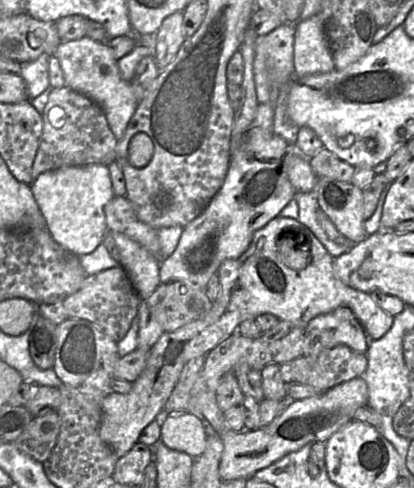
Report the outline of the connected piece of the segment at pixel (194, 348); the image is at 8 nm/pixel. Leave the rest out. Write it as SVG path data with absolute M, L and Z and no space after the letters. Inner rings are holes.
M278 215L264 227L255 231L249 247L239 258L225 260L220 265L217 274L221 283L221 292L216 301L213 302L211 311L204 318L192 321L177 330L164 331L148 353L146 366L140 376L132 383L130 392L125 394L111 392L105 396L102 401L99 427L99 435L103 442L113 450L118 459L122 458L139 441L143 429L163 411L186 363L199 356L206 356L218 344L235 333L235 329L244 320L255 319L261 314L270 313L279 320L289 322L292 327L304 329L314 317L345 306L354 313L370 339L376 340L385 335L393 324L394 316L379 307L368 292L354 289L343 283L334 272L333 260L334 257L314 233L297 219ZM286 236L303 240L304 244L309 243L310 262L304 269L294 270L281 259L279 238L286 238Z

